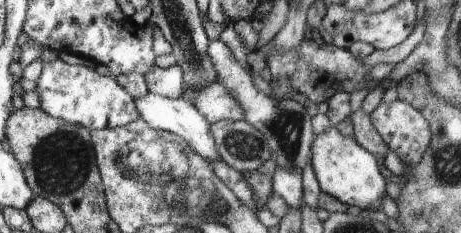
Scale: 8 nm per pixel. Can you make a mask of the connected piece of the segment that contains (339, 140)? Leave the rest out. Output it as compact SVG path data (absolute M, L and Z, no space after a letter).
M331 125L327 131L323 132L323 134L315 136L311 145L310 165L313 167L317 182L319 183L320 189L323 193L330 194L333 198L346 204L348 207L357 206L357 208L361 208L361 210L371 209L373 206L380 206L381 208L381 201L385 198L385 178L381 176L381 168L379 168L379 164L377 164L377 158L375 158L375 155L370 153L368 149L357 144L357 141L353 139L352 136L345 137L341 135L333 125Z

